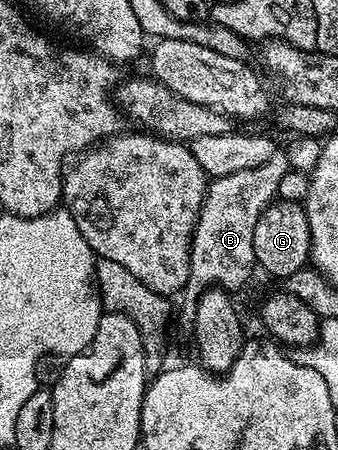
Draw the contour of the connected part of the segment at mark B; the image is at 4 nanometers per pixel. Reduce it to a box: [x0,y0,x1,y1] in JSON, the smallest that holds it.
[178,151,289,331]

